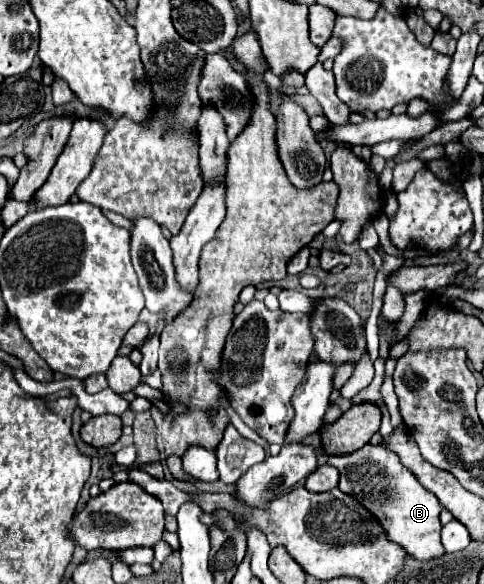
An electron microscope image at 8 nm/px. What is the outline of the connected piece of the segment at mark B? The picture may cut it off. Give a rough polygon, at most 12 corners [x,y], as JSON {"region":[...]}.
{"region":[[382,445],[328,457],[418,561],[444,555],[442,505]]}

